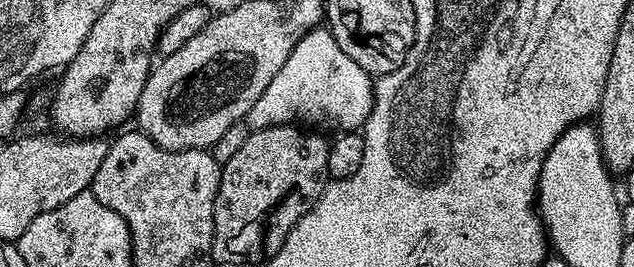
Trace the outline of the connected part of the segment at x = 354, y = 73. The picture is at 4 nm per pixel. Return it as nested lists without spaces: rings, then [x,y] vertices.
[[[316,28],[301,36],[293,52],[289,52],[289,60],[269,80],[269,87],[254,102],[245,121],[251,130],[312,122],[307,124],[324,131],[355,132],[367,122],[374,103],[372,75],[341,52],[341,44],[337,44],[330,29]]]

